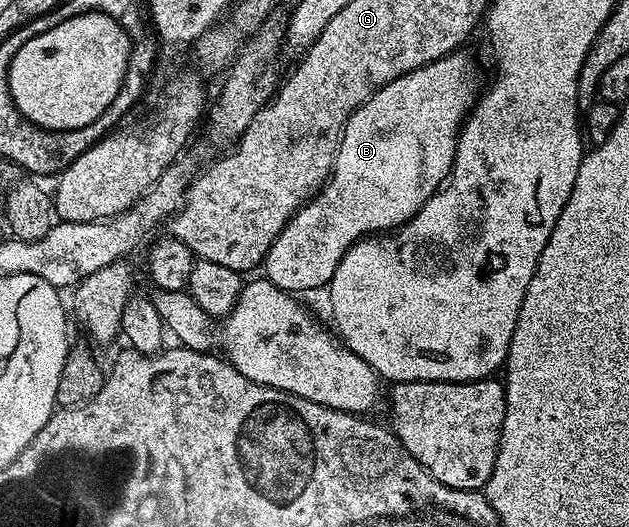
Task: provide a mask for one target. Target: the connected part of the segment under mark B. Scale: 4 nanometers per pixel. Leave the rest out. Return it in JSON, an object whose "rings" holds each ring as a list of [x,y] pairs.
{"rings":[[[457,51],[386,83],[372,94],[370,100],[363,101],[344,125],[334,168],[326,184],[293,214],[264,256],[262,269],[268,272],[265,273],[267,280],[293,295],[300,295],[303,289],[327,286],[351,245],[357,244],[365,235],[396,231],[407,225],[430,196],[429,190],[424,190],[428,181],[432,185],[440,180],[443,182],[451,170],[460,130],[477,100],[472,65],[464,51]]]}

